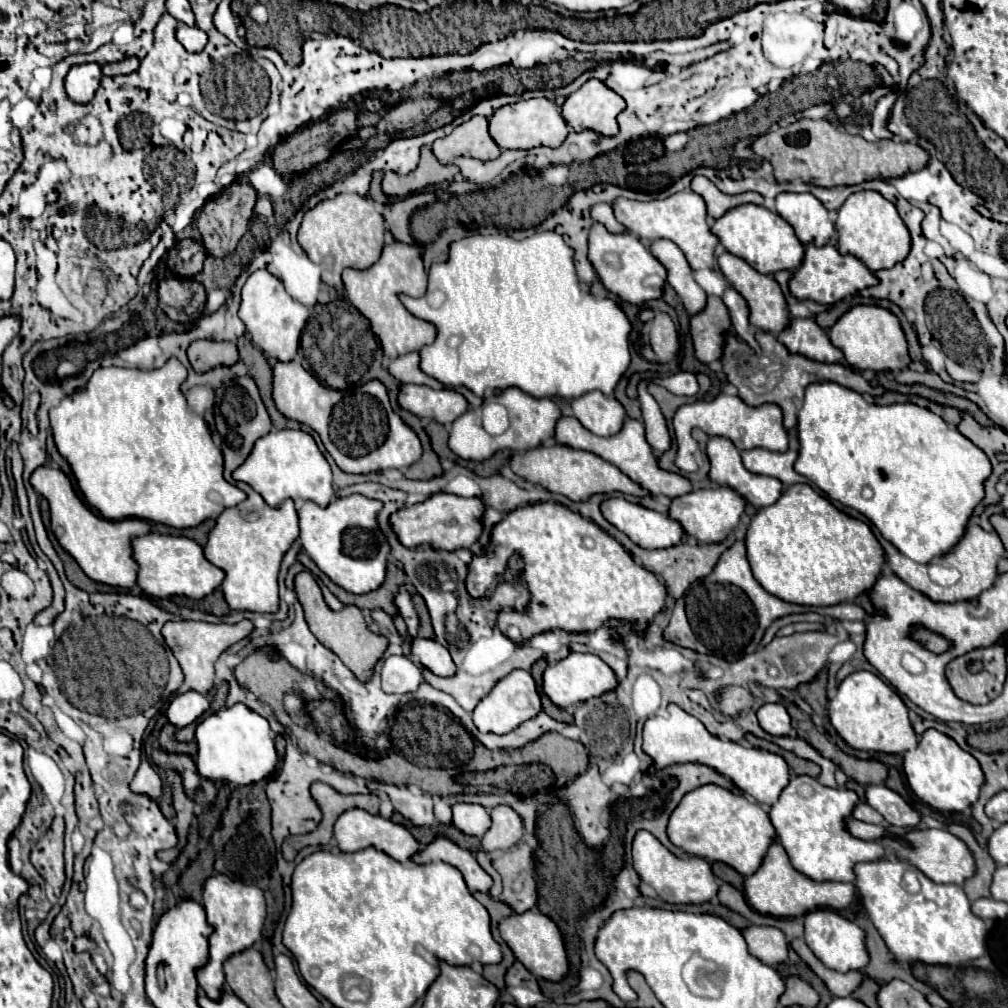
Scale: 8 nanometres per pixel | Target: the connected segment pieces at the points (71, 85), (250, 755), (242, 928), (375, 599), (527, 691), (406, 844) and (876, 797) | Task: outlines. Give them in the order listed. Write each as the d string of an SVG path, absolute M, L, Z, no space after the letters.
M83 64L71 68L71 72L65 78L67 96L75 104L87 104L93 100L99 84L101 84L101 68L97 64Z
M235 704L231 708L223 708L211 716L207 716L197 726L197 772L213 782L227 782L235 786L247 786L253 782L261 782L271 778L277 766L275 752L275 734L271 732L267 720L255 712L251 712L243 704Z
M223 874L213 876L205 882L203 890L203 908L207 912L207 922L215 928L215 934L209 938L209 956L205 966L197 972L199 986L205 990L205 994L211 1000L221 1000L223 984L225 984L225 972L223 962L247 948L251 948L255 942L261 940L263 922L267 916L267 904L263 898L263 892L254 884L241 884L235 882Z
M395 568L393 572L389 572L389 576L387 576L387 580L383 582L383 586L377 588L375 592L355 596L355 594L347 594L345 590L341 590L341 588L335 586L335 588L333 588L333 594L335 594L345 606L353 604L353 606L357 606L357 608L361 608L361 610L363 610L363 608L367 608L367 610L375 610L375 608L385 610L385 612L393 618L395 628L397 628L399 636L401 636L403 642L405 642L405 640L407 640L407 626L405 626L405 622L403 622L403 618L401 618L397 606L393 604L397 592L399 592L399 586L403 584L403 580L405 580L405 574L403 574L399 568Z
M515 670L503 680L499 680L499 684L495 684L495 688L477 704L477 708L473 710L473 722L481 732L507 734L517 726L521 726L523 722L535 718L539 712L541 712L541 698L533 676L527 670Z
M359 808L343 812L339 820L335 822L335 840L341 848L341 852L357 852L369 846L375 846L395 858L401 864L407 864L415 852L419 852L419 842L411 836L411 832L399 824L393 824L391 820L385 820L381 816L373 816L369 812L363 812Z
M871 784L867 788L867 804L895 828L915 828L921 822L919 812L885 784Z

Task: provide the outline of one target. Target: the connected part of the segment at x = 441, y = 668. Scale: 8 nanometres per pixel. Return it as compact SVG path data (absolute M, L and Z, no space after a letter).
M415 638L411 644L411 652L433 674L437 674L437 676L453 676L455 674L455 664L451 660L451 654L439 642Z

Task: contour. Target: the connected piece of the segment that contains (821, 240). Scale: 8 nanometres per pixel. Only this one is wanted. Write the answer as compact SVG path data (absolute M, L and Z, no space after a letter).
M783 192L777 196L777 212L795 230L803 244L825 246L831 240L835 226L829 211L811 192Z

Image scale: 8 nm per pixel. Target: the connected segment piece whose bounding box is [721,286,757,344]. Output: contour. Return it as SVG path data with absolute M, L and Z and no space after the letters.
M731 286L725 288L725 292L723 292L721 298L723 298L723 302L729 310L733 328L735 328L735 334L743 342L747 342L747 344L749 344L749 340L753 340L757 344L755 336L749 331L749 309L745 298L735 288L731 288Z

